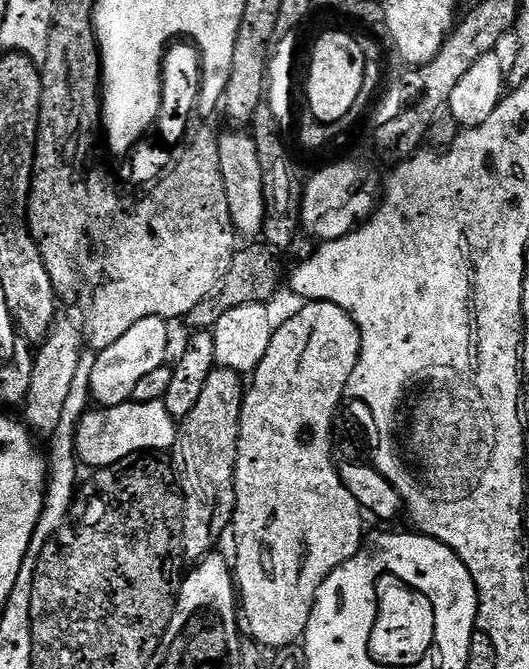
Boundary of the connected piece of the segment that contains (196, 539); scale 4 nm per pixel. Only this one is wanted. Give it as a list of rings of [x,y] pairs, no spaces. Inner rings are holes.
[[[219,366],[213,368],[210,378],[206,378],[206,386],[202,389],[202,395],[199,396],[198,402],[194,405],[194,410],[190,410],[190,414],[186,414],[184,420],[179,421],[176,429],[176,443],[170,449],[170,459],[172,467],[176,474],[176,482],[180,486],[180,494],[184,498],[184,533],[182,534],[182,542],[184,543],[184,558],[188,562],[199,562],[204,559],[210,552],[217,551],[220,539],[223,538],[224,532],[229,531],[232,514],[236,511],[236,455],[238,454],[238,442],[240,441],[240,407],[244,405],[244,394],[246,384],[241,373],[230,370],[229,368],[221,368]]]

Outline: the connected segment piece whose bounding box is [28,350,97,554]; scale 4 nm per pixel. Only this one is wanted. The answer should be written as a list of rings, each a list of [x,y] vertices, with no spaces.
[[[85,350],[82,358],[78,358],[78,370],[68,397],[66,397],[66,406],[62,409],[62,422],[58,422],[58,430],[54,430],[54,434],[47,441],[44,505],[38,518],[38,526],[34,530],[34,539],[28,547],[29,553],[39,554],[46,546],[46,542],[50,542],[54,538],[54,534],[61,528],[68,516],[72,501],[76,499],[78,481],[81,479],[80,471],[82,471],[82,465],[76,454],[76,427],[80,424],[80,419],[83,418],[84,413],[89,411],[90,408],[90,401],[92,400],[90,374],[94,374],[96,358],[97,353],[91,350]]]

